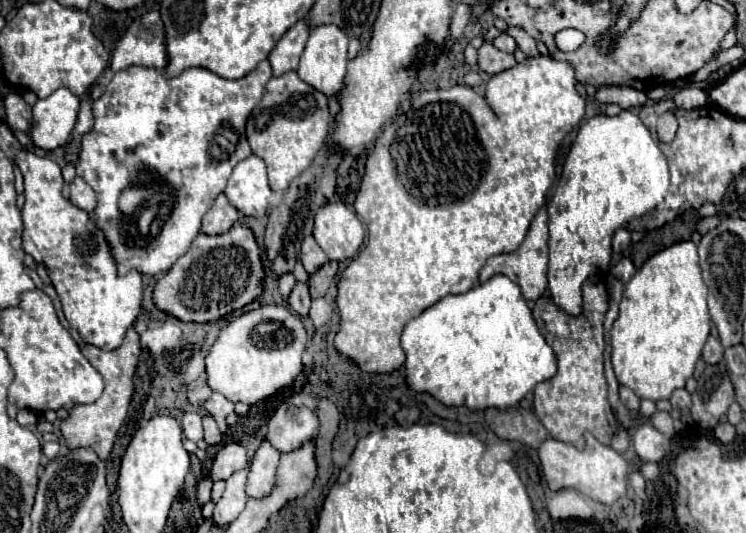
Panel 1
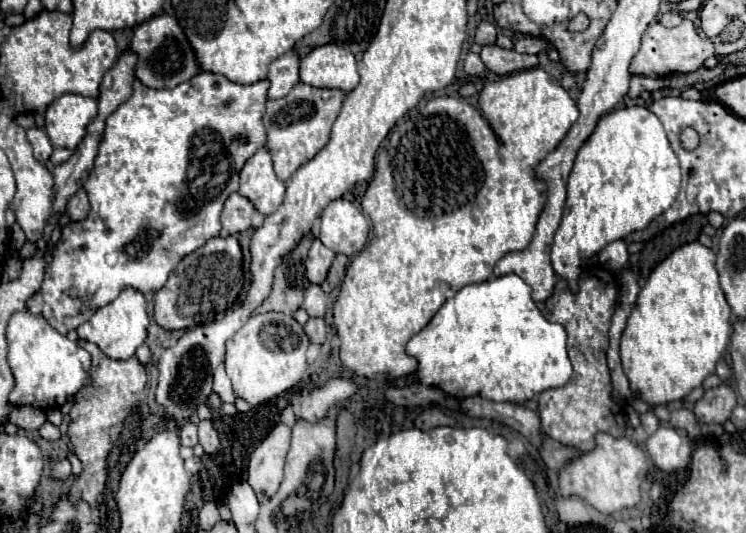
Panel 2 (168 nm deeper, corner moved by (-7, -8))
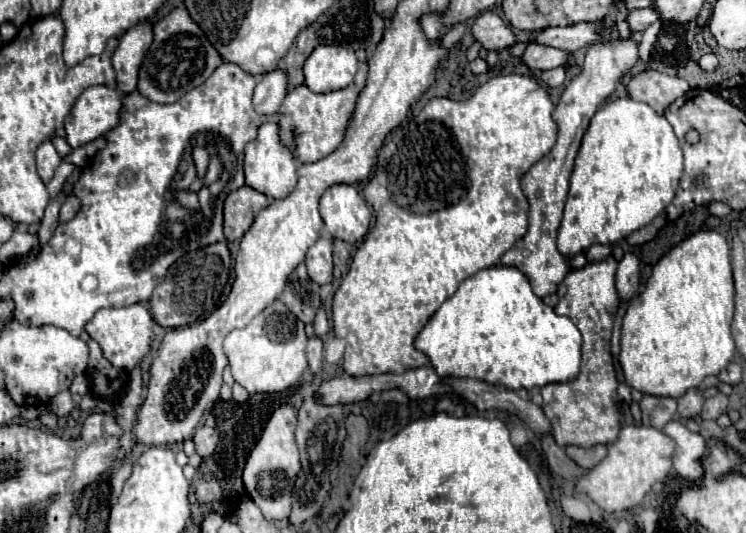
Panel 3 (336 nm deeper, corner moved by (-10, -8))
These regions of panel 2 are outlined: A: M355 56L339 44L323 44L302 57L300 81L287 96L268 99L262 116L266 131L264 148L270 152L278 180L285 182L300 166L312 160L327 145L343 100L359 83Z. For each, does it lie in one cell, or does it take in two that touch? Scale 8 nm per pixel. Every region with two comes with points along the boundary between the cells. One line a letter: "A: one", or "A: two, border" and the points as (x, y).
A: two, border (299, 81), (314, 87), (338, 89), (345, 95)

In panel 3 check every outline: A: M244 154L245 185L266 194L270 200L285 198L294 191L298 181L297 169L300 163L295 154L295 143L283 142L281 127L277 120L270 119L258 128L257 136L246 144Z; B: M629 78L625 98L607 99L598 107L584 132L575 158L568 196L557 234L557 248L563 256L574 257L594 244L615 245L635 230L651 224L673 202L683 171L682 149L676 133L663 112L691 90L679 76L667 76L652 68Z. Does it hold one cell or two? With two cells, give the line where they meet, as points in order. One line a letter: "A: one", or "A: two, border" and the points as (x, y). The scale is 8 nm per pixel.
A: one
B: two, border (628, 97), (643, 101), (662, 113)

